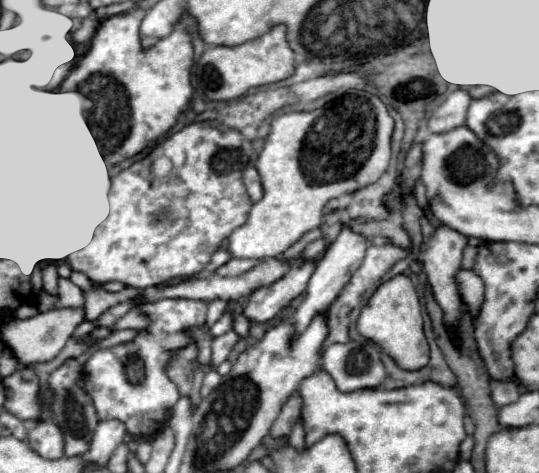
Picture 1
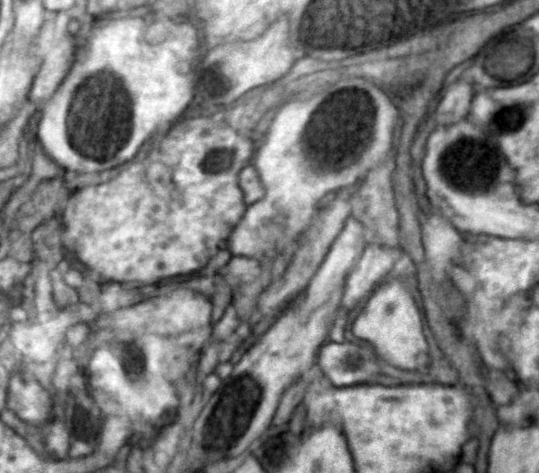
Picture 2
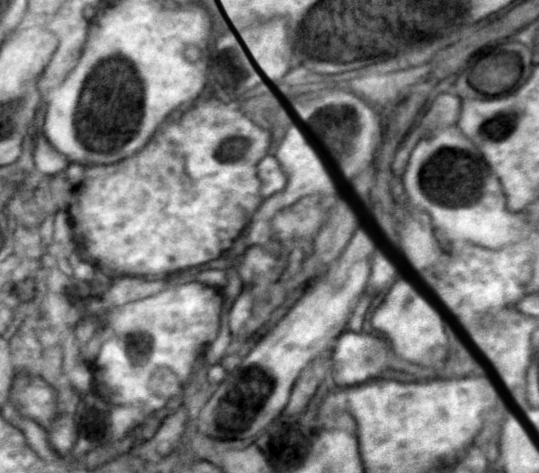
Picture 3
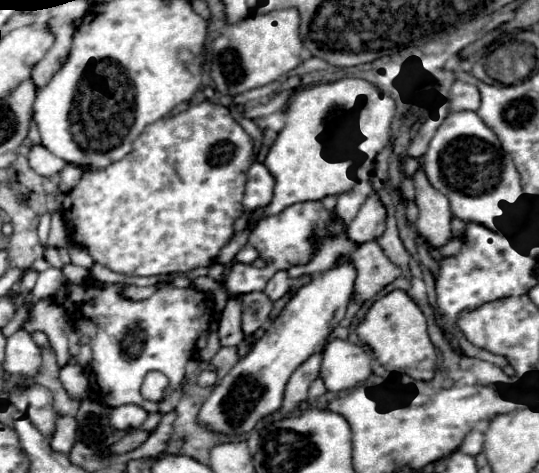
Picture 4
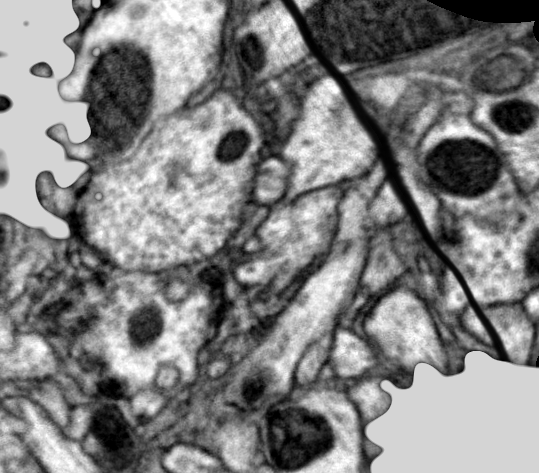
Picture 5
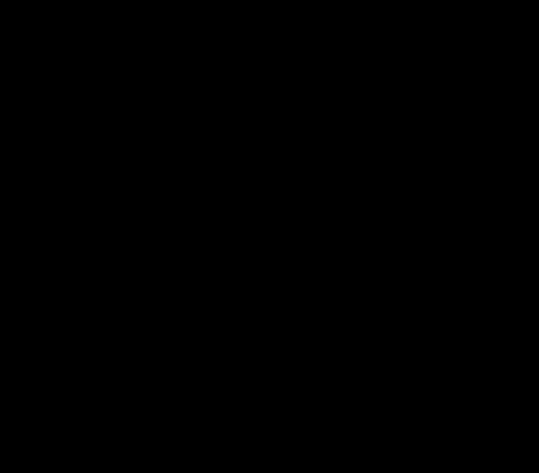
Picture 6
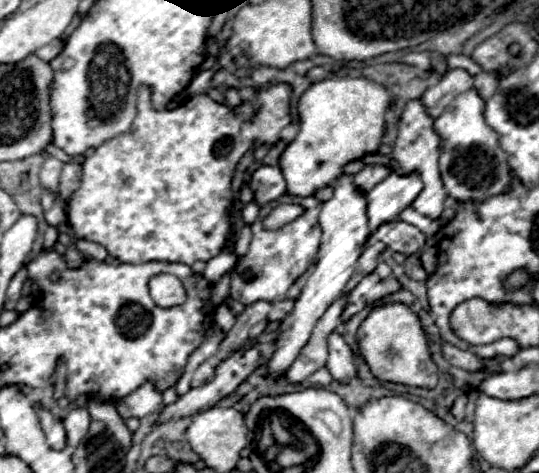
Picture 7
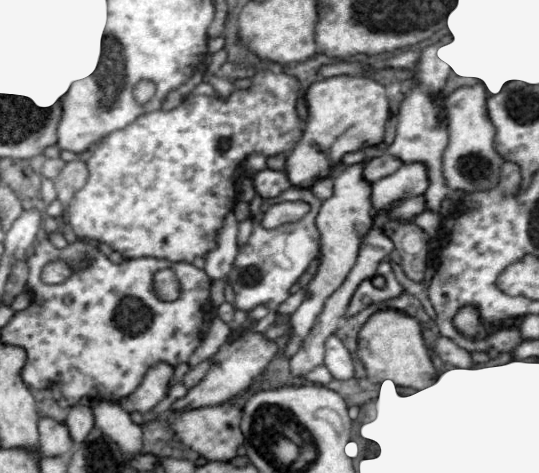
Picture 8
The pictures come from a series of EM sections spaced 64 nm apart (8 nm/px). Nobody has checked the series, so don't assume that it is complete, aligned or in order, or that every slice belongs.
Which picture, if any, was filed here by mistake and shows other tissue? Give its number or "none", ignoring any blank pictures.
none

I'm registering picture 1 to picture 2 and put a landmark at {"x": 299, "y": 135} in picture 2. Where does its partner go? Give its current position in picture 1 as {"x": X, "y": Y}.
{"x": 302, "y": 139}

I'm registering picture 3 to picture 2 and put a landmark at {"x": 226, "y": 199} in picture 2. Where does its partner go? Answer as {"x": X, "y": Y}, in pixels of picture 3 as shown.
{"x": 244, "y": 189}

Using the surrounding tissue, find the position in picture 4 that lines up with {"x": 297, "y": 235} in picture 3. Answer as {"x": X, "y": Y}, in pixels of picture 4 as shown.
{"x": 281, "y": 246}

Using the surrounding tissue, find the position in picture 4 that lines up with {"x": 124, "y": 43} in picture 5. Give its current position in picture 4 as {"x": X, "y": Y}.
{"x": 108, "y": 51}

